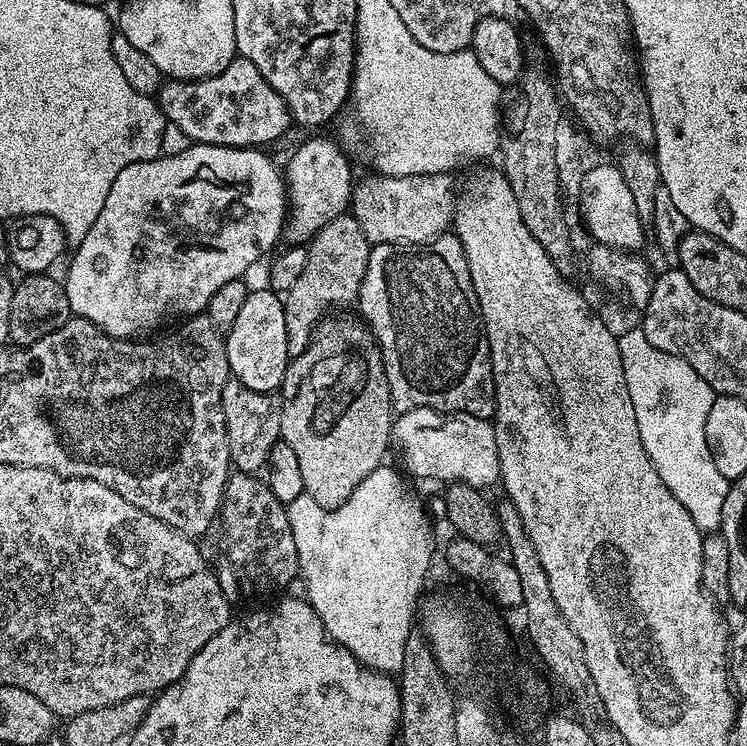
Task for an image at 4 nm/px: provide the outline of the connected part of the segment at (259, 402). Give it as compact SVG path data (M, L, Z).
M229 378L226 386L222 386L222 410L226 418L232 468L238 472L259 473L267 465L270 450L274 450L274 446L281 443L279 395L255 392L241 380Z

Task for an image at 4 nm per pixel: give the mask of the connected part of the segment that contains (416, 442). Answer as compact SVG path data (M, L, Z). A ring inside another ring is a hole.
M415 408L401 412L395 417L392 426L392 440L400 447L400 456L404 459L404 468L412 476L421 476L424 480L444 480L469 484L481 490L488 490L500 478L498 462L498 442L492 429L492 420L474 418L474 414L465 412L439 412L433 408Z

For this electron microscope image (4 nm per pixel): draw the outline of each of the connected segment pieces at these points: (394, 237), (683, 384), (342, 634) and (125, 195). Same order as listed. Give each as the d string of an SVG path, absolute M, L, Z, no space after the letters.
M371 174L352 190L350 214L362 226L369 245L429 244L453 227L458 199L453 177L381 176Z
M636 326L636 328L624 333L621 331L618 339L620 341L620 353L622 354L622 370L626 374L626 390L630 390L630 402L634 402L634 418L638 418L638 434L642 434L642 446L646 446L646 454L650 458L654 470L658 470L658 476L662 478L662 482L666 482L666 490L670 490L670 494L674 494L674 498L678 498L678 502L682 502L682 506L686 506L690 518L694 518L694 526L698 526L701 533L715 533L722 522L722 506L726 503L726 494L730 483L726 477L718 474L718 466L714 466L714 458L710 454L710 446L706 442L706 418L710 414L710 406L714 406L717 393L712 391L712 388L706 382L706 378L702 378L702 374L698 374L698 370L694 370L694 366L687 364L682 357L658 350L658 346L650 346L643 327Z
M388 467L376 468L373 471L374 478L370 478L370 480L362 478L362 486L358 486L358 490L354 490L354 494L350 494L350 498L346 498L346 502L342 502L342 506L324 508L324 520L328 520L328 524L324 524L324 536L320 536L320 520L312 520L312 516L308 516L308 532L304 532L304 524L300 524L300 536L294 536L294 546L298 550L298 558L300 559L299 575L302 580L304 576L305 593L303 592L303 595L324 624L324 629L328 631L328 637L346 650L350 650L350 654L354 654L354 658L358 658L365 668L372 668L376 672L385 674L399 674L406 658L406 638L414 630L412 615L415 612L417 615L418 605L422 600L420 591L423 590L424 579L427 578L428 571L432 568L432 555L435 552L437 555L438 544L436 548L436 540L432 537L432 524L428 521L428 516L424 513L419 498L404 485L403 480L396 474L395 470Z
M193 143L189 146L182 154L174 154L173 156L159 155L154 160L147 160L146 162L134 162L130 166L126 166L126 170L122 170L122 174L118 174L118 178L114 178L114 186L110 186L110 194L106 194L106 206L102 206L102 214L98 214L98 219L94 221L94 226L90 226L90 234L86 234L86 238L82 238L82 242L75 245L74 251L76 252L72 256L72 261L68 264L68 277L63 277L62 283L66 290L66 298L70 298L70 310L73 316L80 316L83 320L89 320L94 322L94 326L98 326L106 334L111 336L117 336L119 340L130 340L133 338L143 337L151 328L159 326L163 320L168 320L171 316L180 316L179 318L187 318L200 313L203 313L208 307L208 303L213 298L215 292L226 283L231 280L239 280L245 274L244 271L259 258L263 252L271 253L273 249L277 247L276 243L281 243L284 235L284 226L288 219L288 186L286 183L285 173L267 156L267 151L261 150L260 148L227 148L221 144L198 144Z

